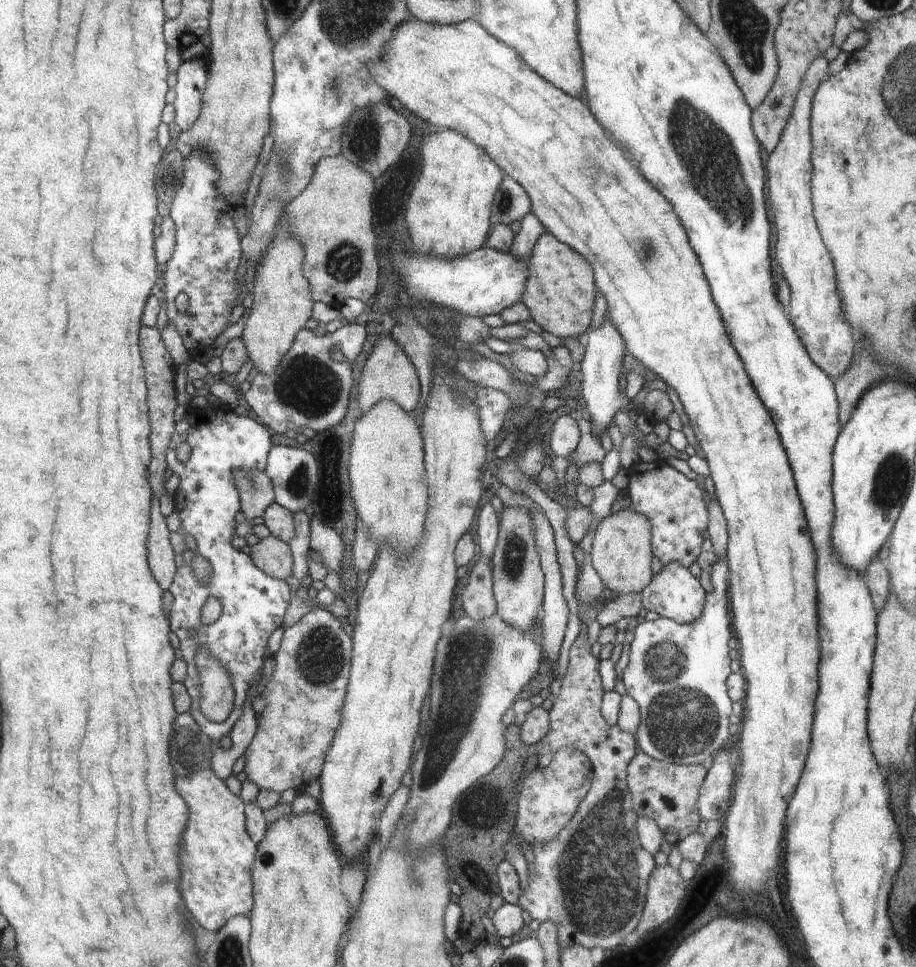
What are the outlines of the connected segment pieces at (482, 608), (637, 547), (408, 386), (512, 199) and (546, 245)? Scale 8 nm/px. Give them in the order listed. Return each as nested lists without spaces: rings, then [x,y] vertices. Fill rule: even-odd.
[[[485,556],[475,562],[465,578],[458,601],[460,613],[472,620],[491,617],[498,611],[494,595],[494,569]]]
[[[629,509],[610,513],[595,530],[589,566],[603,579],[607,595],[641,593],[652,582],[650,523],[647,516]]]
[[[390,334],[382,335],[368,351],[359,382],[358,406],[364,414],[376,403],[386,399],[398,403],[409,413],[414,412],[414,408],[422,401],[422,382],[419,380],[418,370],[412,364],[410,356]]]
[[[506,175],[494,198],[491,221],[494,226],[520,222],[531,212],[531,200],[519,182]]]
[[[546,232],[536,241],[528,268],[527,288],[521,301],[530,311],[531,320],[554,336],[584,337],[591,330],[594,299],[598,292],[591,263],[552,233]]]

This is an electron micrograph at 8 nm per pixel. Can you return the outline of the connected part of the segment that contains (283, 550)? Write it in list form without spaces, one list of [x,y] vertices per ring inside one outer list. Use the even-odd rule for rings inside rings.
[[[275,536],[260,539],[248,552],[255,564],[271,577],[285,581],[293,574],[289,544]]]

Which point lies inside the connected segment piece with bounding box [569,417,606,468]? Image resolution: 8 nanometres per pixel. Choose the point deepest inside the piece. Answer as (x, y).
(588, 451)

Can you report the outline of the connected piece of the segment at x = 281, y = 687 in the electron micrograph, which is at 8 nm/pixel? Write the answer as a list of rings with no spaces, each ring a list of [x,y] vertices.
[[[312,608],[308,611],[293,627],[283,630],[283,638],[280,648],[271,658],[271,668],[268,680],[265,680],[264,686],[260,689],[258,695],[266,699],[267,705],[263,712],[258,715],[258,726],[250,746],[246,750],[246,773],[247,780],[251,780],[259,789],[272,789],[273,791],[284,792],[289,788],[298,790],[300,794],[305,793],[305,788],[312,788],[316,780],[320,780],[320,774],[324,770],[324,761],[328,751],[331,750],[331,744],[338,730],[342,718],[342,709],[344,706],[345,696],[348,694],[348,684],[350,684],[350,666],[352,666],[352,655],[354,655],[354,641],[352,640],[352,629],[346,625],[346,619],[336,614],[330,613],[326,609]]]

